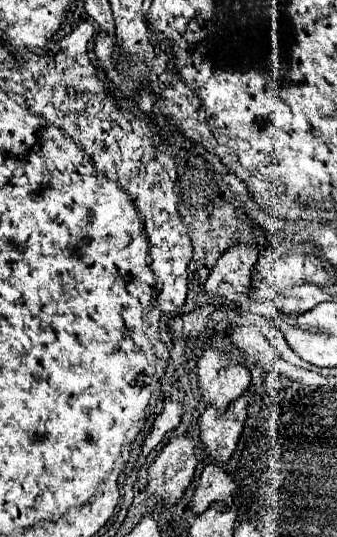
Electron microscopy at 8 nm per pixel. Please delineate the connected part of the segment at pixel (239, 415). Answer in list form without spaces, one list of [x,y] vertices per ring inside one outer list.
[[[246,394],[232,402],[226,412],[216,412],[214,406],[208,406],[200,416],[200,440],[204,452],[218,462],[228,462],[246,420]]]

